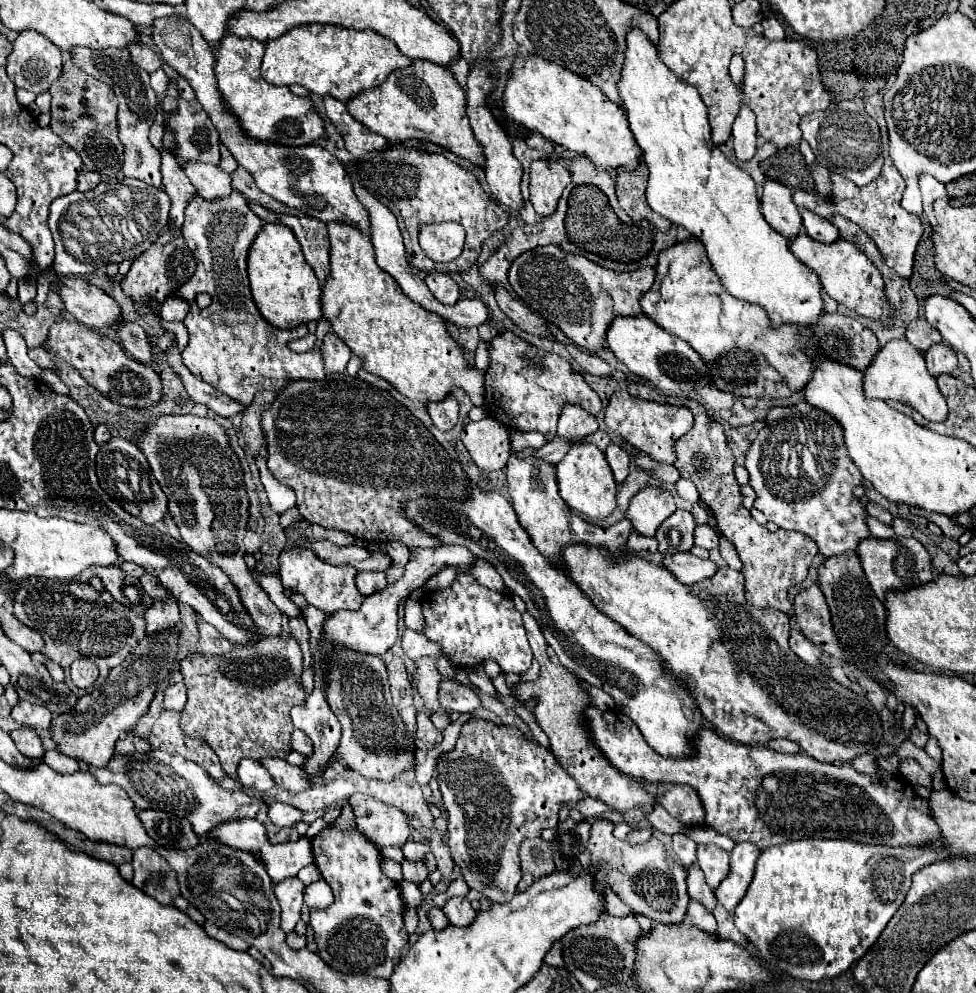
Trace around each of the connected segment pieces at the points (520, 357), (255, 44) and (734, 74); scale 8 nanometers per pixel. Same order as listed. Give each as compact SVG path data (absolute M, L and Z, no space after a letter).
M510 331L490 339L488 357L490 367L484 375L484 409L508 429L516 427L518 431L538 431L552 441L556 437L556 421L562 405L574 403L592 415L596 415L602 407L600 397L590 389L582 373L574 371L568 361L534 347Z
M228 35L222 45L214 49L216 81L218 91L226 109L238 119L246 137L256 141L278 141L278 145L300 147L324 135L324 123L316 113L310 99L294 95L288 87L268 85L260 77L260 61L264 55L264 43L256 39L242 39Z
M735 54L730 63L729 71L730 76L734 83L740 83L742 81L742 75L744 75L745 64L743 58L739 54Z

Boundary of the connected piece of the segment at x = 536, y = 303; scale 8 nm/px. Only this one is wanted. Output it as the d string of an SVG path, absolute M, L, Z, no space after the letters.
M558 245L534 247L522 253L510 267L508 281L520 301L546 323L556 325L576 345L598 353L604 347L604 333L618 315L640 315L640 295L654 283L654 267L632 273L608 271L582 255L564 253Z

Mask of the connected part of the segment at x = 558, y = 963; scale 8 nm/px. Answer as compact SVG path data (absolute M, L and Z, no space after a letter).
M558 941L550 947L550 951L548 951L548 955L544 957L544 961L546 961L548 965L554 965L554 967L564 967L564 963L562 963L562 945L560 945Z

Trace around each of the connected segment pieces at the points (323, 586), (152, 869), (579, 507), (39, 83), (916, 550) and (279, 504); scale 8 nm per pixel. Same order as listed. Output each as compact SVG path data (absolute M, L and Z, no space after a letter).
M284 549L278 555L280 563L280 579L284 583L284 589L290 589L298 595L302 595L310 605L322 609L324 613L332 615L340 609L360 609L364 597L356 589L356 569L350 565L330 565L320 561L314 553L304 553L300 549Z
M136 849L132 857L132 867L132 885L142 889L158 903L170 905L180 895L176 873L172 873L168 863L164 863L160 855L152 853L152 849Z
M588 443L574 445L566 453L566 457L556 465L556 475L558 475L560 497L566 501L570 509L578 511L580 515L594 517L594 519L606 519L616 509L618 485L614 481L606 455L596 445L588 445Z
M24 31L12 43L14 51L8 57L6 71L18 89L44 93L62 73L62 53L36 31Z
M868 537L860 541L858 555L862 561L862 569L868 577L868 583L872 585L876 597L880 601L884 599L886 589L910 589L918 587L922 583L932 581L932 563L928 551L922 547L922 543L914 537L892 537L892 539L876 539Z
M258 457L256 459L256 465L260 469L260 479L262 479L262 485L266 489L266 495L268 495L268 501L270 501L270 507L276 511L276 513L284 513L292 507L296 507L296 497L292 493L292 489L288 489L286 485L278 483L272 473L266 471L266 459L264 457Z

